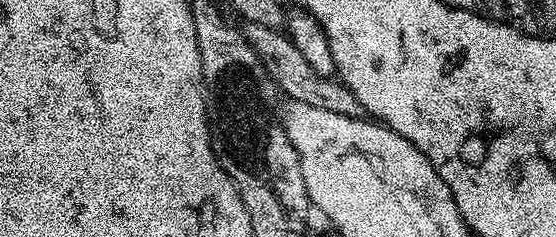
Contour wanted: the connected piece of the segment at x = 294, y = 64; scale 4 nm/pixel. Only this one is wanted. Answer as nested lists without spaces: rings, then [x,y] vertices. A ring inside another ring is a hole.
[[[247,23],[241,25],[240,31],[252,46],[252,50],[256,50],[256,54],[262,60],[262,65],[268,70],[274,83],[278,85],[279,93],[296,102],[308,102],[308,106],[320,106],[320,110],[328,110],[332,114],[357,117],[363,115],[360,102],[356,102],[349,88],[337,79],[316,74],[312,66],[308,66],[308,60],[304,58],[304,54],[296,50],[296,46],[290,41],[285,31]]]

